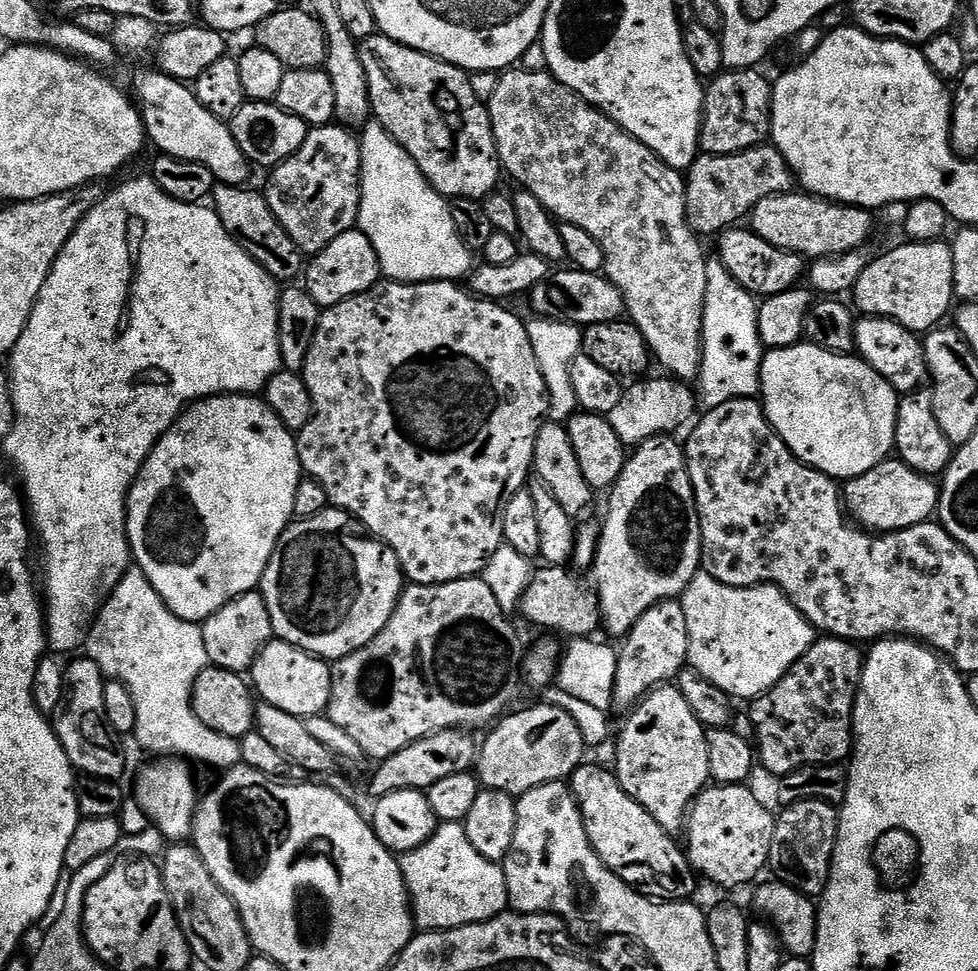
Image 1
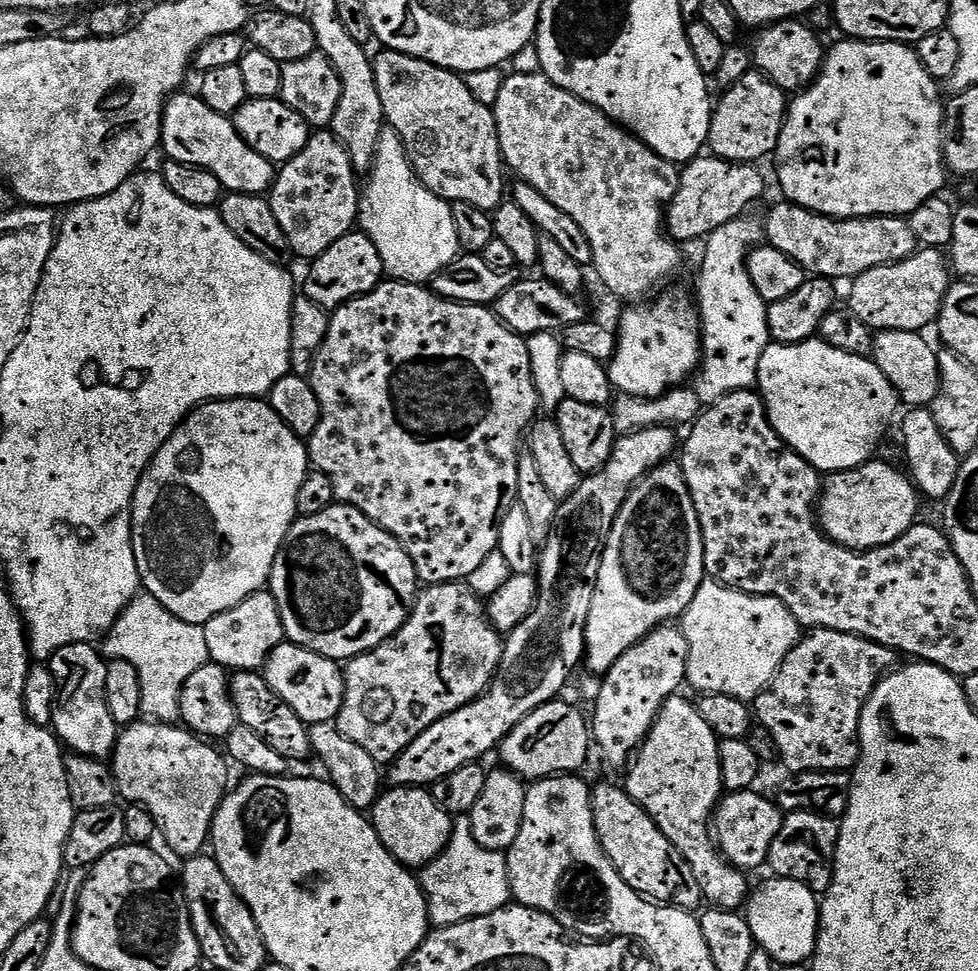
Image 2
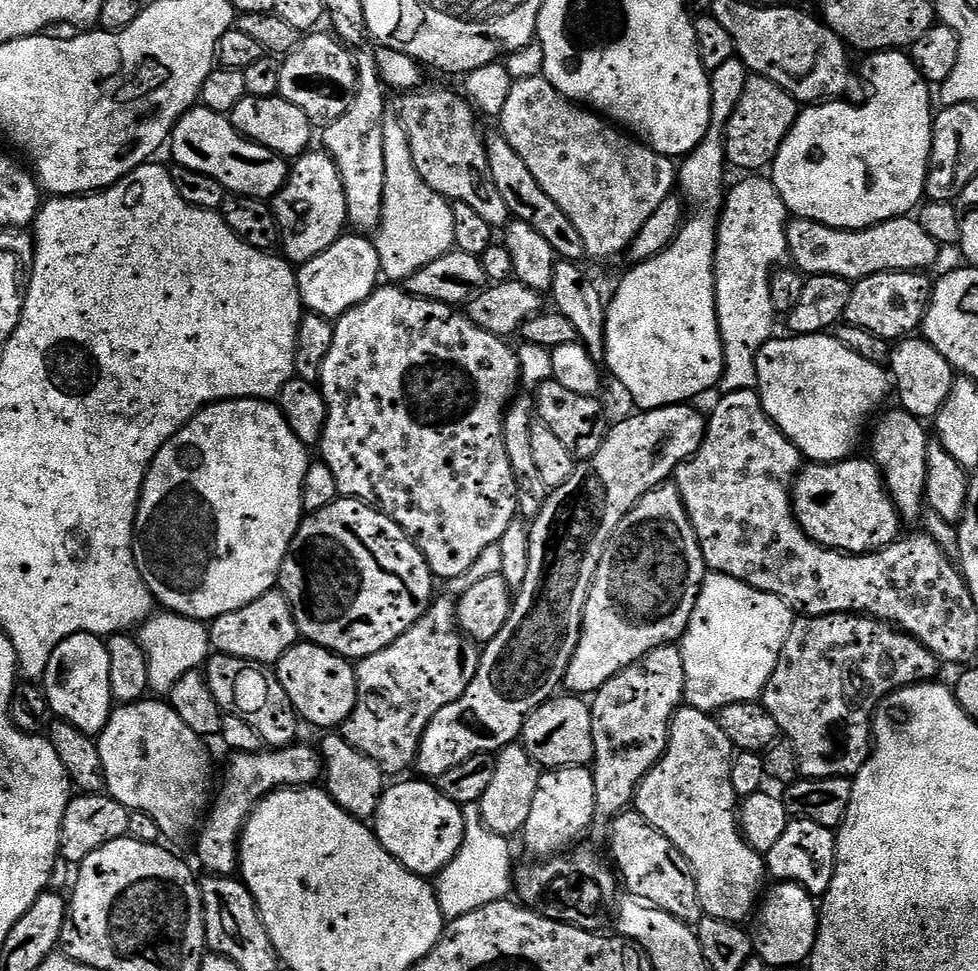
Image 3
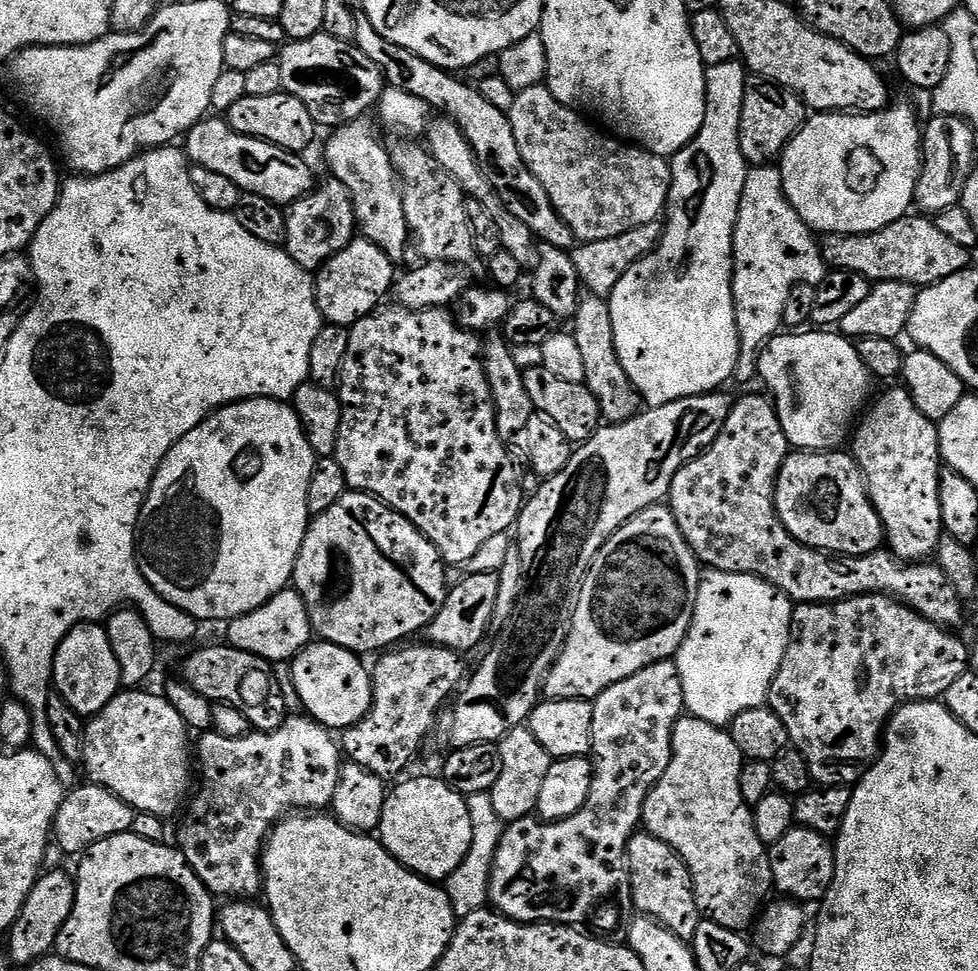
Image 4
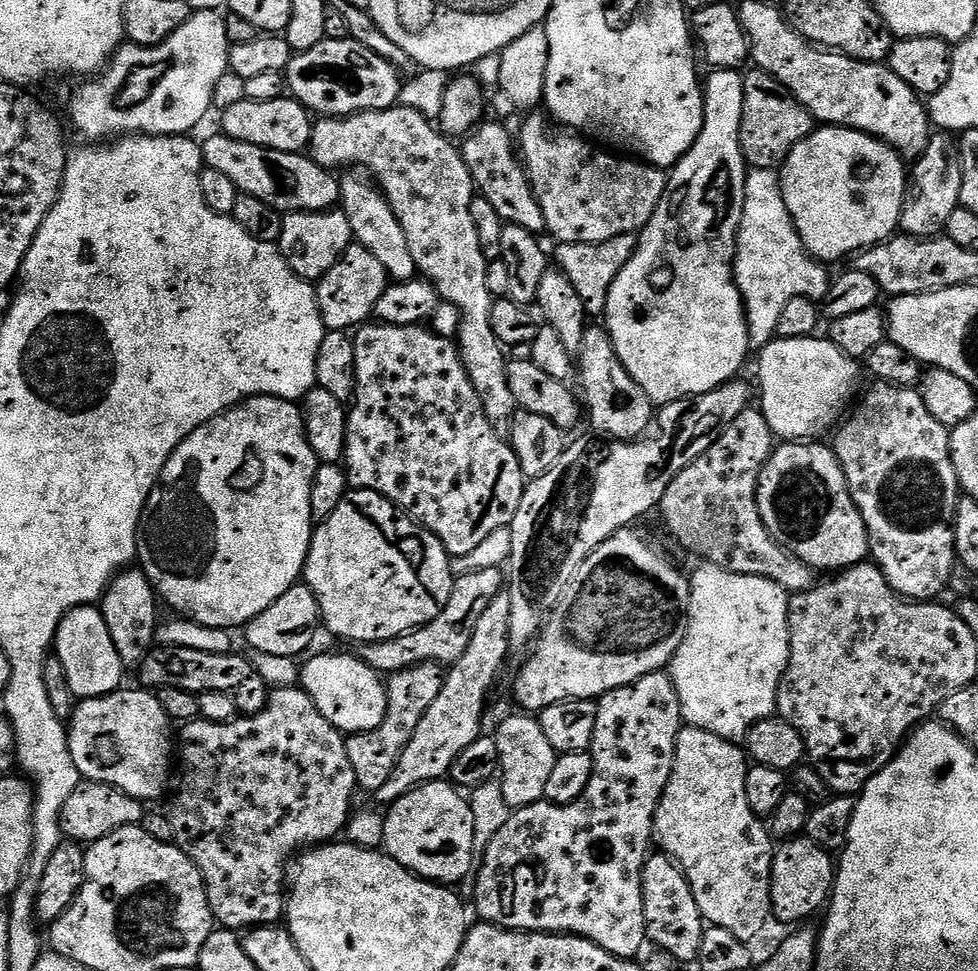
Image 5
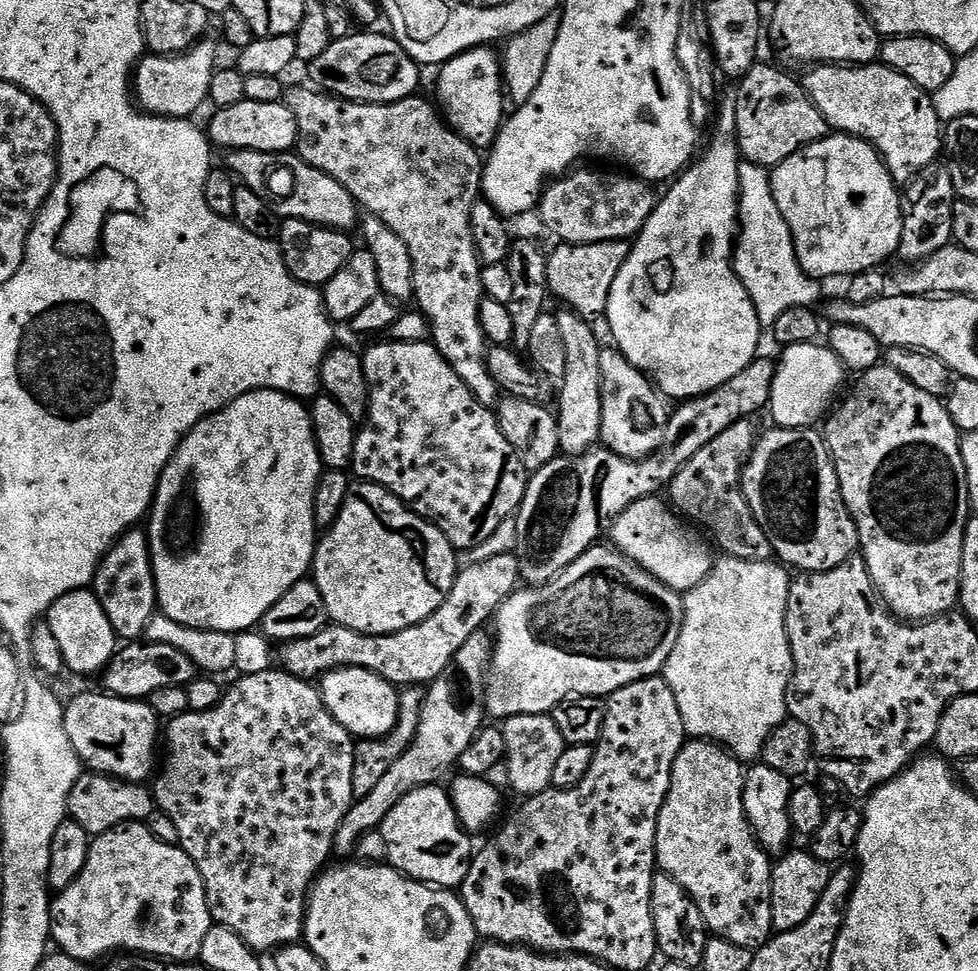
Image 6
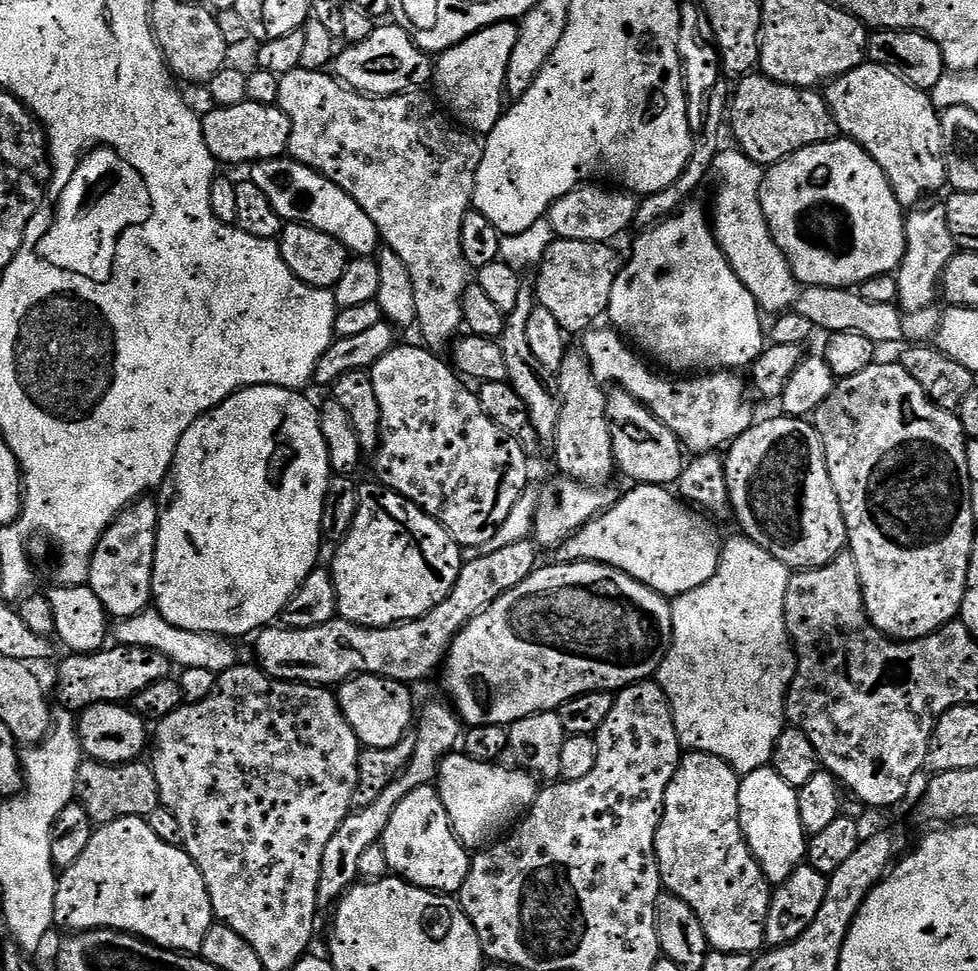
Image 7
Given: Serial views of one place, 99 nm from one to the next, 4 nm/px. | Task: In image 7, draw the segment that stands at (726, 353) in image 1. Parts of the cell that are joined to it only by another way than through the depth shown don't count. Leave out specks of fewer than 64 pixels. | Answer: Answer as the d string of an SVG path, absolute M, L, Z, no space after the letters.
M729 146L729 148L725 147L721 150L714 158L712 172L714 180L716 176L720 185L716 188L716 205L713 206L712 212L710 208L710 223L716 233L716 241L724 252L724 257L728 259L734 274L738 274L738 278L746 286L746 290L750 290L750 294L756 299L761 313L783 314L789 311L795 305L796 297L800 295L802 288L786 262L786 254L782 254L778 242L774 242L772 231L766 222L766 214L762 210L760 191L762 190L765 169L761 165L755 164L739 148Z

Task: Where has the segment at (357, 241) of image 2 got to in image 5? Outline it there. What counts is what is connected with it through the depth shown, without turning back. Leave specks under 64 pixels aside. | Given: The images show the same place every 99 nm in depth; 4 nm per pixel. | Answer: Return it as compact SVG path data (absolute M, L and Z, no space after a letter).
M353 242L330 266L330 270L315 285L316 301L322 314L325 329L333 332L348 332L355 330L373 319L378 298L382 298L382 290L389 284L386 270L382 270L382 262L370 254L362 245Z

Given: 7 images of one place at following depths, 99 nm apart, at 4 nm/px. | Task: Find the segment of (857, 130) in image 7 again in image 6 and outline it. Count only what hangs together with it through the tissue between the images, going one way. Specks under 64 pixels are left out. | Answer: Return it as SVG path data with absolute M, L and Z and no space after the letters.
M879 62L863 66L841 66L839 64L822 64L813 67L805 76L802 83L805 92L818 106L822 118L826 118L829 129L846 136L856 136L871 144L884 164L892 181L897 186L908 184L919 172L926 170L931 164L937 163L942 156L942 121L932 101L932 96L923 92L910 78L890 70Z

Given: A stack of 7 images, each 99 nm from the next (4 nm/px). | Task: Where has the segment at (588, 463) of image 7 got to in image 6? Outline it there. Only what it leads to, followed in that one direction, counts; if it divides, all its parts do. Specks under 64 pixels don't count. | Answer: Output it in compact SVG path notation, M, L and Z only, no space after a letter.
M564 306L555 313L558 322L558 335L566 345L566 374L558 381L560 405L555 405L556 421L558 422L558 442L560 450L566 456L581 456L601 443L602 430L602 384L598 358L602 341L596 337L589 321L571 308Z

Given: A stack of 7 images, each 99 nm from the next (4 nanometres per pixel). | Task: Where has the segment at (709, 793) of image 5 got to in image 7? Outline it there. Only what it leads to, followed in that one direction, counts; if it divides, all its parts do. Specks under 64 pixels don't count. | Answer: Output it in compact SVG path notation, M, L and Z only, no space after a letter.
M688 752L681 755L674 778L670 786L666 786L664 812L660 815L660 825L656 831L656 861L660 867L661 885L671 895L682 898L682 902L698 914L709 949L756 954L765 947L766 910L770 910L772 894L740 825L740 781L738 773L722 762L722 758L714 758L714 754Z

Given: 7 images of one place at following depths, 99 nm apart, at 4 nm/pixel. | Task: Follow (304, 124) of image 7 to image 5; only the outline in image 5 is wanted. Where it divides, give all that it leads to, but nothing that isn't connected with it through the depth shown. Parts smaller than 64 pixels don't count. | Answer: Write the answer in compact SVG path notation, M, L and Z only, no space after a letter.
M393 106L380 112L355 112L352 116L326 116L317 119L312 126L310 155L318 166L329 170L364 169L376 181L379 189L390 202L394 218L406 234L410 255L416 263L416 271L423 279L431 280L445 304L458 306L460 311L460 357L470 374L474 394L486 410L486 418L499 436L512 434L512 423L518 411L514 394L508 385L508 361L506 349L498 342L494 326L490 326L490 310L494 299L486 286L486 270L490 261L484 257L478 242L478 230L474 230L474 218L470 218L470 206L474 195L472 175L464 161L464 153L429 117L416 108Z

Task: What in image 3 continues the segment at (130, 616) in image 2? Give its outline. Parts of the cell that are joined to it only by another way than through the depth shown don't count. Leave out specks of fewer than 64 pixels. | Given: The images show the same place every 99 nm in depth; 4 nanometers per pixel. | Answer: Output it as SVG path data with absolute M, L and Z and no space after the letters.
M167 610L161 613L161 616L160 613L153 615L138 629L138 639L148 663L148 686L156 694L166 694L182 674L197 671L210 655L210 628L205 621L191 620Z

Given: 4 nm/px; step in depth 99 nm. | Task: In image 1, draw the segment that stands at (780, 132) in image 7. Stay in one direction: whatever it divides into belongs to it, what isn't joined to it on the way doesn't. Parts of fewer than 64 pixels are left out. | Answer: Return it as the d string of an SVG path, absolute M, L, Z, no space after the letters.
M742 68L739 70L728 70L723 74L715 77L707 85L705 94L704 94L704 123L700 126L700 147L703 149L707 155L710 156L732 156L735 152L745 152L751 148L761 147L769 139L770 133L772 131L772 84L770 80L767 80L766 77L760 73L760 70L756 68Z

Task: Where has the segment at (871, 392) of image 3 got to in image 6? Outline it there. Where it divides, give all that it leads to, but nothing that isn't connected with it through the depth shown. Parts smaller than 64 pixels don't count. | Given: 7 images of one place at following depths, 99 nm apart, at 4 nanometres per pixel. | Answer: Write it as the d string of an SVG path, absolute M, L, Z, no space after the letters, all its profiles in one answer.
M820 342L790 346L781 353L768 399L768 408L776 419L773 421L782 428L810 428L819 425L829 415L837 399L836 391L844 384L844 365L832 353L831 348Z

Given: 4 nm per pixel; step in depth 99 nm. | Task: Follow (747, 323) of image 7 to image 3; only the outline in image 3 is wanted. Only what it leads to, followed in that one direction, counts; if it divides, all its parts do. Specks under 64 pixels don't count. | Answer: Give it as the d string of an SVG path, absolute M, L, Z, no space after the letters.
M739 58L711 72L712 124L699 146L678 164L678 188L690 211L670 247L632 266L606 304L608 368L630 390L630 398L642 412L695 401L695 396L715 389L724 374L724 347L716 317L716 229L726 195L725 129L749 75Z

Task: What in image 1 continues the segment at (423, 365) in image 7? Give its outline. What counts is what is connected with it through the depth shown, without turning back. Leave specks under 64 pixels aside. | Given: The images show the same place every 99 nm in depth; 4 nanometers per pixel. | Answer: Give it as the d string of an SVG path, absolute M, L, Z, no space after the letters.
M428 280L424 284L381 282L360 296L346 298L346 302L323 309L302 373L306 390L310 390L312 417L296 436L301 469L326 490L331 507L347 512L349 517L356 519L357 516L369 537L394 550L405 581L413 584L445 584L476 578L483 573L492 555L504 544L502 522L510 498L525 491L533 475L534 442L548 415L546 381L534 356L534 346L530 346L527 323L523 319L520 321L503 303L483 299L467 287L460 287L464 286L451 280Z

